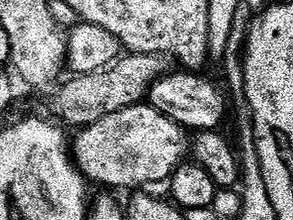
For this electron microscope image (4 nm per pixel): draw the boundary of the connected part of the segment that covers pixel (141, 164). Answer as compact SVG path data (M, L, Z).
M145 102L126 106L118 114L106 114L106 118L79 129L71 137L70 155L84 179L93 185L105 184L108 190L144 190L149 187L147 184L171 181L174 170L189 159L190 136L181 124Z

